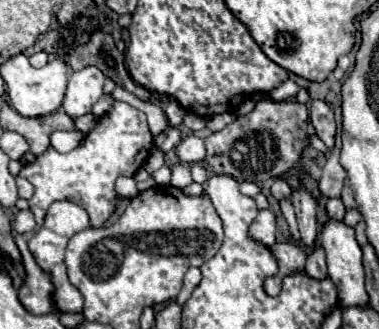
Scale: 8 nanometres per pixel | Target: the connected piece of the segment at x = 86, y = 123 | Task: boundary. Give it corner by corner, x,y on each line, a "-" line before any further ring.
91,113
75,119
75,129
81,131
81,133
89,133
93,127
95,127
95,117

